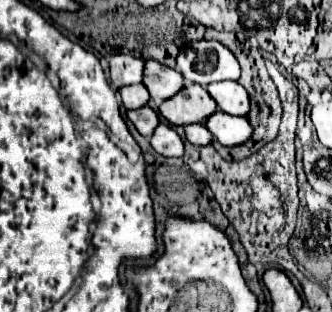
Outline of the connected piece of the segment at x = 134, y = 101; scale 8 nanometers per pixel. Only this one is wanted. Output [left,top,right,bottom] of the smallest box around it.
[120,85,150,109]

